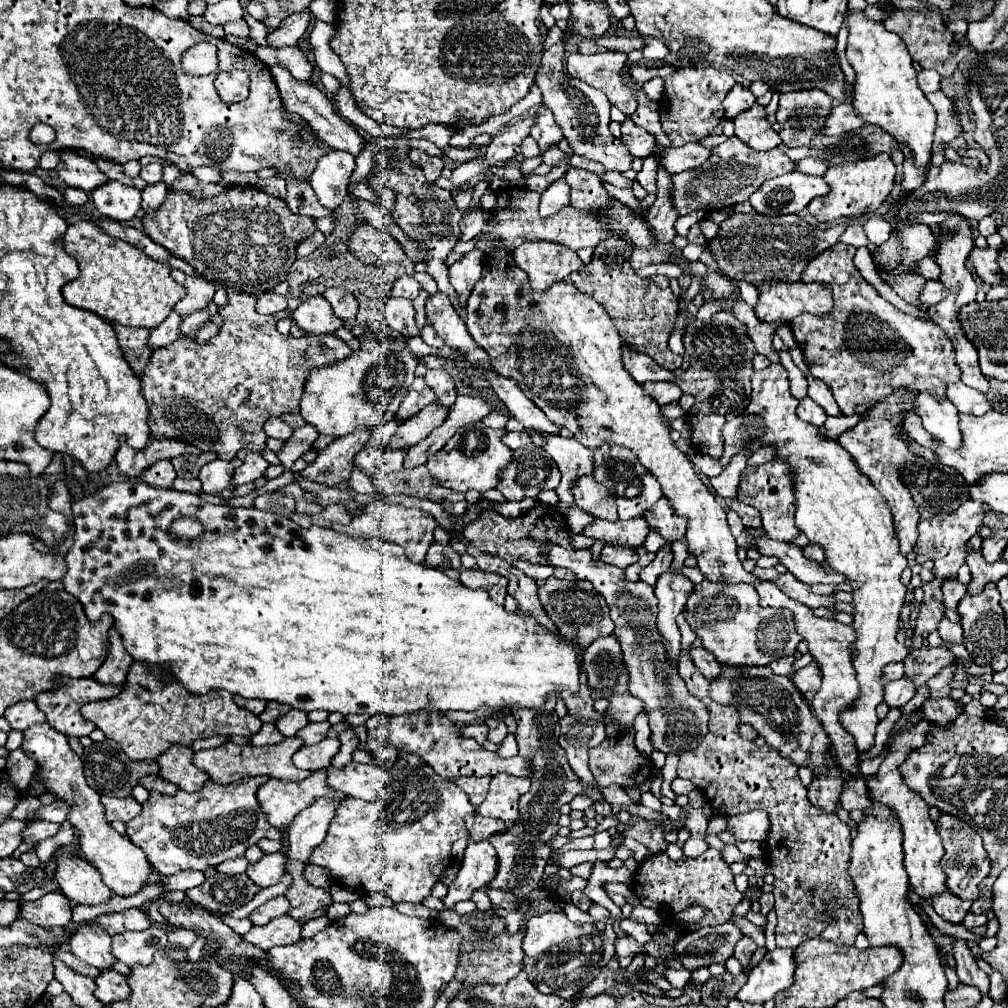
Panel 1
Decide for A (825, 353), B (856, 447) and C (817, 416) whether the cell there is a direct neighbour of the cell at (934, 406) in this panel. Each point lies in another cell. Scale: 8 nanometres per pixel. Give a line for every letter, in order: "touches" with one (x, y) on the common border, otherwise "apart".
A: touches (931, 393)
B: touches (913, 400)
C: apart

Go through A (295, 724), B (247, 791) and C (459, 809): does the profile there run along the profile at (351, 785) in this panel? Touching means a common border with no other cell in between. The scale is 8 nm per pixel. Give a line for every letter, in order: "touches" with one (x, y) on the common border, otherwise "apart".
A: apart
B: apart
C: touches (383, 788)

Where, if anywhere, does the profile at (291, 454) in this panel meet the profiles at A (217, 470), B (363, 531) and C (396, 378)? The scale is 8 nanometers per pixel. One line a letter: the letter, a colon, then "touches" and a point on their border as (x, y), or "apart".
A: apart
B: apart
C: touches (313, 428)

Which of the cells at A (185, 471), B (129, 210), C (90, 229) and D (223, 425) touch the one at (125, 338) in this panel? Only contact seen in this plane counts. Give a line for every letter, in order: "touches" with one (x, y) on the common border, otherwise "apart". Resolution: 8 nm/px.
A: apart
B: apart
C: touches (131, 327)
D: touches (146, 364)

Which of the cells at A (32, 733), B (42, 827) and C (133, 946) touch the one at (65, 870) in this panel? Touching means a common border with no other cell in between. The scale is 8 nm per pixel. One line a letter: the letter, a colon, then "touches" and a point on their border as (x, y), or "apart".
A: touches (100, 875)
B: apart
C: apart

